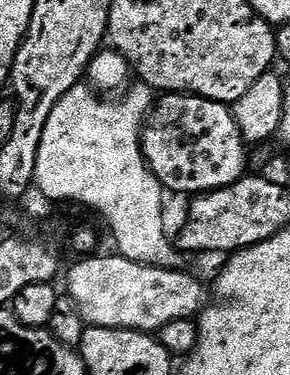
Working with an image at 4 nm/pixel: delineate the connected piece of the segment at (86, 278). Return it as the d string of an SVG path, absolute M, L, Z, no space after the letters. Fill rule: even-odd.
M97 254L77 259L76 265L68 272L67 295L72 297L74 306L78 306L78 314L90 328L134 328L138 332L159 333L166 322L175 320L191 320L199 317L206 307L204 288L188 273L188 270L174 268L155 268L149 264L139 264L128 260L125 256Z

